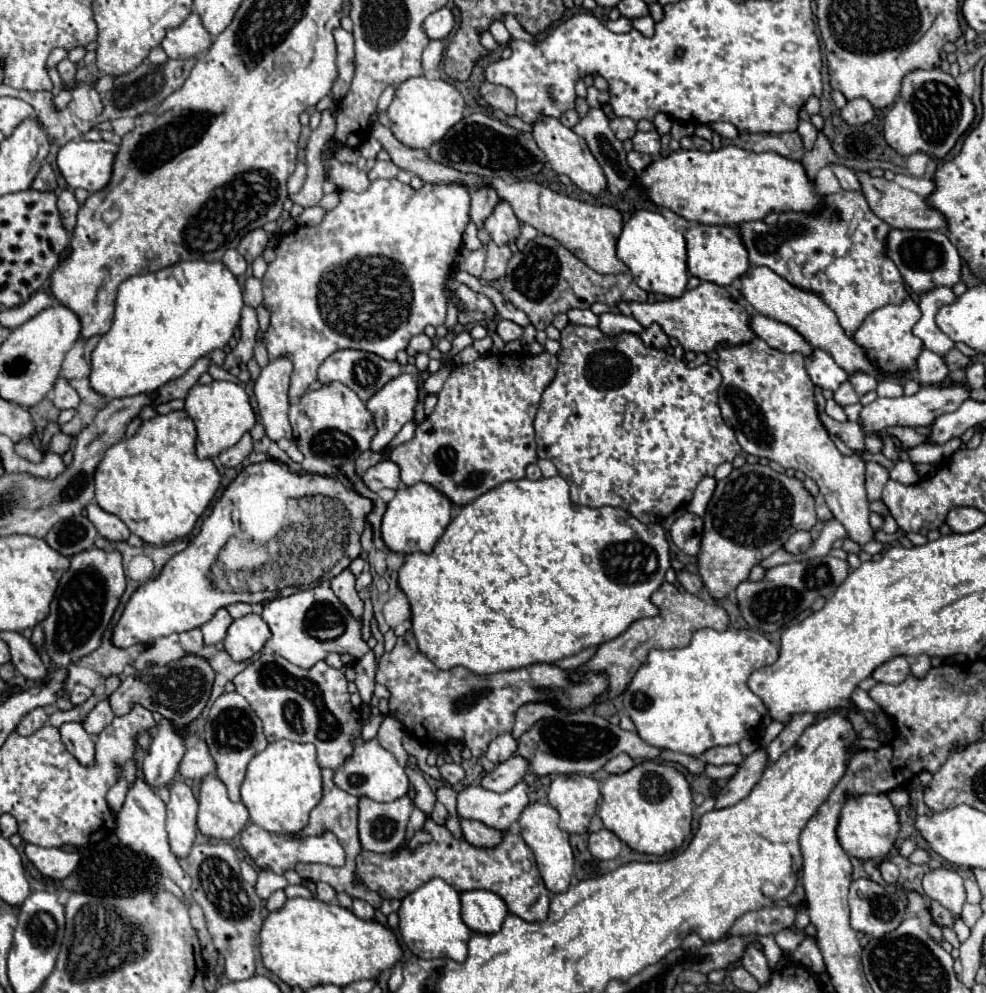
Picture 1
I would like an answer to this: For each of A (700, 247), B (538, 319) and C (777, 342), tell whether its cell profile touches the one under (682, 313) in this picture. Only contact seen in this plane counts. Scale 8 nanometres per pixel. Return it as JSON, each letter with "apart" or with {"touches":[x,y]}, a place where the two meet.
{"A":{"touches":[716,283]},"B":{"touches":[631,301]},"C":{"touches":[751,326]}}

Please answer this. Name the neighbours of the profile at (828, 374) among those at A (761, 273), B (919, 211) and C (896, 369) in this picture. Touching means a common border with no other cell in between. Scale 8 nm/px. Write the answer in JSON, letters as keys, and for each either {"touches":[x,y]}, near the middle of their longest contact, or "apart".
{"A":{"touches":[833,359]},"B":"apart","C":"apart"}

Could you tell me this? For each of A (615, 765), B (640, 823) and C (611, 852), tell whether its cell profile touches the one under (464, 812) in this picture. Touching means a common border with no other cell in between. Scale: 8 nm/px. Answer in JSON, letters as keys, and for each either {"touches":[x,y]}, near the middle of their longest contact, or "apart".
{"A":"apart","B":"apart","C":"apart"}

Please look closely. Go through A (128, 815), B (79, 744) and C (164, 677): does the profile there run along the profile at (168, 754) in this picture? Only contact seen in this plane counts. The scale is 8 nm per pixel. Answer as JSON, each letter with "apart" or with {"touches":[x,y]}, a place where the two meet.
{"A":{"touches":[149,785]},"B":"apart","C":{"touches":[175,727]}}

